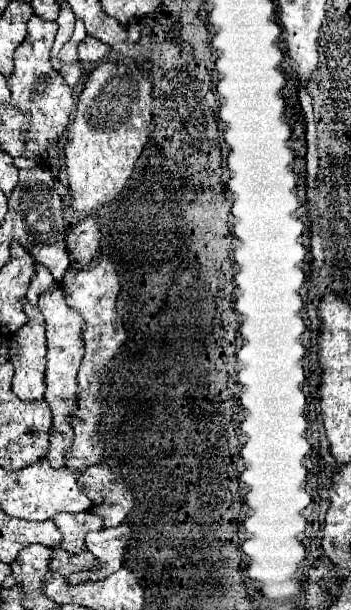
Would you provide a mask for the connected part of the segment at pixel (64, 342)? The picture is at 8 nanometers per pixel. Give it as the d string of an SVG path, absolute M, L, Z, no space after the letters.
M61 286L55 288L55 292L47 290L39 296L39 310L45 318L45 326L47 326L47 368L45 368L45 400L51 406L53 412L53 422L51 422L51 432L49 432L49 450L47 450L47 458L49 464L53 468L61 468L65 466L65 452L71 448L71 440L73 440L73 430L71 430L71 414L77 408L77 390L76 375L81 364L81 358L85 353L83 340L81 340L81 330L83 330L83 318L65 304L63 298L63 290Z

